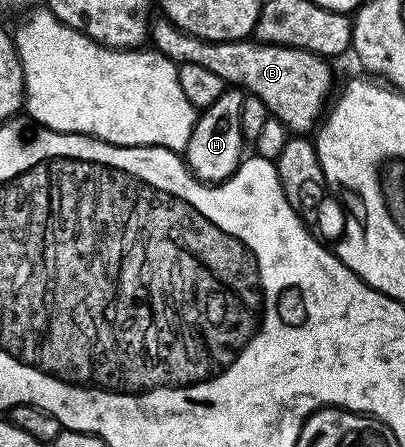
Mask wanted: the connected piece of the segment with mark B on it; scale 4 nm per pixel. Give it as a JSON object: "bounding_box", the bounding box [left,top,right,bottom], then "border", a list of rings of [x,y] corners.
{"bounding_box":[151,17,333,133],"border":[[[164,17],[152,20],[151,43],[160,55],[165,55],[172,63],[204,65],[211,69],[211,73],[223,77],[226,85],[244,89],[249,95],[259,97],[259,101],[267,105],[270,116],[278,119],[290,133],[309,133],[318,126],[319,116],[323,111],[321,102],[333,87],[330,60],[303,49],[276,47],[249,39],[218,43],[207,41],[200,39],[198,35],[188,35]]]}

